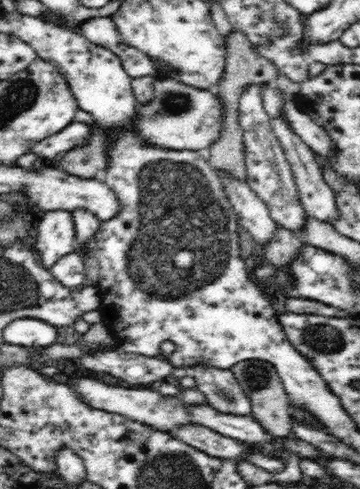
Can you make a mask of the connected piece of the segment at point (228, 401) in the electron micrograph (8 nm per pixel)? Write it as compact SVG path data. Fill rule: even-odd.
M198 364L189 373L195 379L196 388L205 394L211 408L234 416L252 413L251 399L244 392L231 369Z

